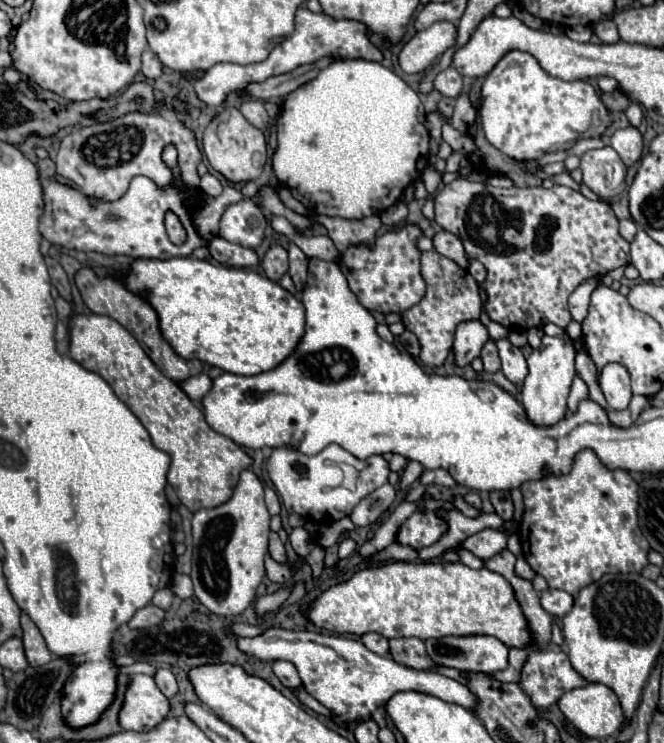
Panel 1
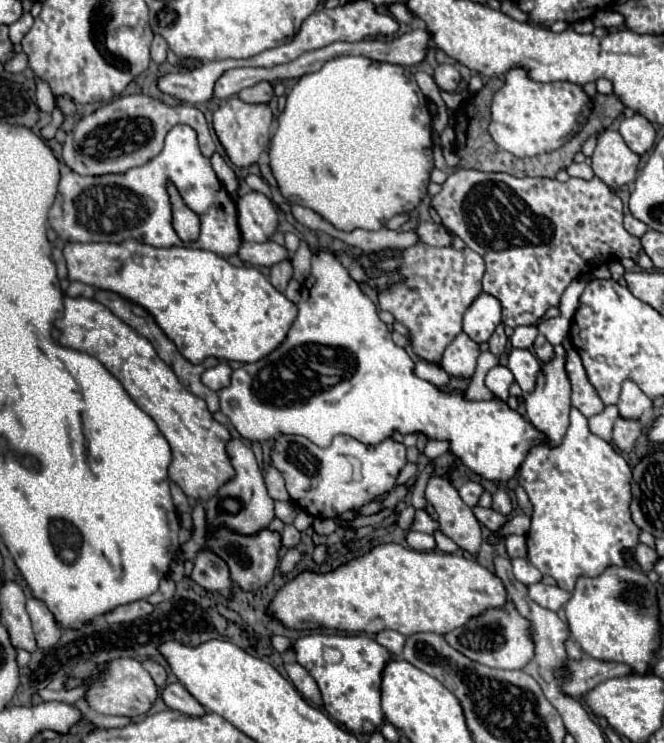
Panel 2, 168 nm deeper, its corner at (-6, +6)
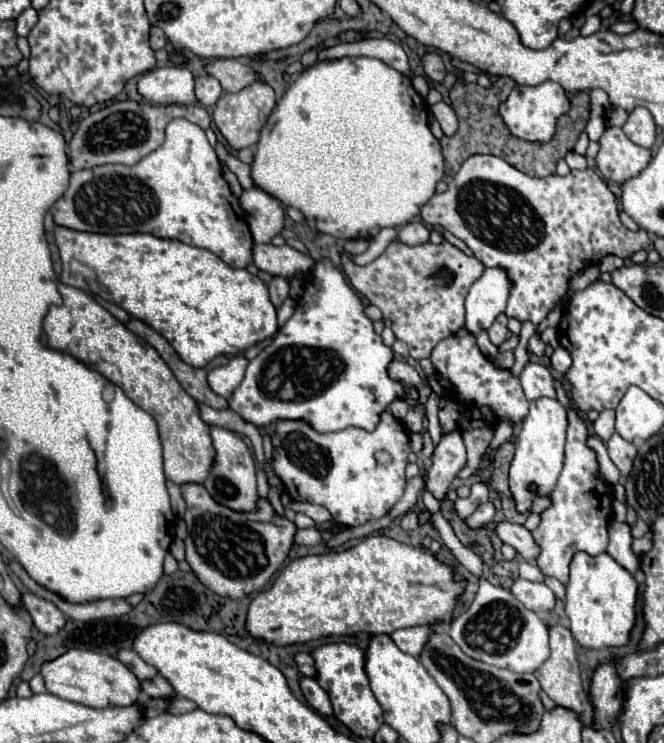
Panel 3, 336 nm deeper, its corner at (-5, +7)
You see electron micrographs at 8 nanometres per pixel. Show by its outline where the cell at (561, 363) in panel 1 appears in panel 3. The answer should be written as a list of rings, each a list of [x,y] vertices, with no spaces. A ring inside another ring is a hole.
[[[540,398],[530,402],[530,412],[518,432],[516,452],[510,462],[510,480],[508,480],[512,498],[516,502],[516,510],[520,514],[528,514],[532,510],[532,500],[536,496],[542,498],[548,496],[548,492],[552,492],[552,488],[556,486],[558,474],[562,470],[562,460],[564,460],[566,428],[568,428],[566,410],[558,400]],[[532,486],[536,486],[536,490],[532,490]]]

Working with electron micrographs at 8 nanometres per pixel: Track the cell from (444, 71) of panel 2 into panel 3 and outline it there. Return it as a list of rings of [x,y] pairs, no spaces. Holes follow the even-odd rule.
[[[426,52],[422,56],[422,66],[424,66],[424,74],[434,80],[434,82],[442,82],[446,78],[446,68],[444,62],[440,58],[440,54],[436,52]]]

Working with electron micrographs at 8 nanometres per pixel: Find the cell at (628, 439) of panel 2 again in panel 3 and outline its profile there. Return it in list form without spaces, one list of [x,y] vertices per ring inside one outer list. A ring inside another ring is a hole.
[[[614,434],[608,442],[608,454],[610,460],[616,464],[616,468],[620,470],[620,480],[628,480],[630,472],[632,472],[632,462],[636,458],[636,446],[632,442],[626,442],[622,436]]]

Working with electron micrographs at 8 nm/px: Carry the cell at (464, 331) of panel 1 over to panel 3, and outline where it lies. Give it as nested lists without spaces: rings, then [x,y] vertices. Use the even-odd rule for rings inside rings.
[[[484,268],[466,296],[466,328],[470,334],[488,330],[498,314],[504,312],[512,284],[502,268]]]

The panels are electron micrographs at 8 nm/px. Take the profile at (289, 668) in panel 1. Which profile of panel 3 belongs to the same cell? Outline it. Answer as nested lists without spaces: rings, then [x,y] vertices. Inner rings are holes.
[[[302,678],[300,680],[300,686],[302,686],[302,692],[308,700],[308,704],[322,716],[332,716],[332,704],[330,704],[330,698],[328,694],[320,688],[320,684],[314,680],[314,678]]]

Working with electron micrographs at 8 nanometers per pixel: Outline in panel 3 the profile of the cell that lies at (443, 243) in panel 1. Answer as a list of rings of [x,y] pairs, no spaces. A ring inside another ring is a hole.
[[[410,222],[398,230],[398,240],[408,246],[418,246],[428,242],[428,228],[422,222]]]

